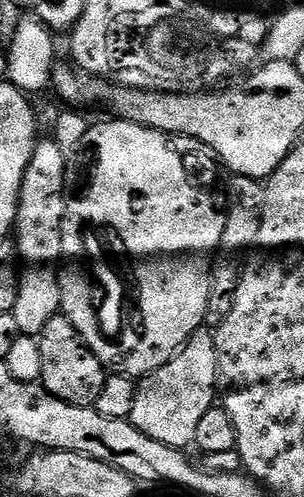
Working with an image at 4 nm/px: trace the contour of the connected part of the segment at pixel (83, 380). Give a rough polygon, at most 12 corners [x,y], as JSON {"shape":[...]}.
{"shape":[[65,315],[45,322],[43,389],[94,408],[109,375]]}

